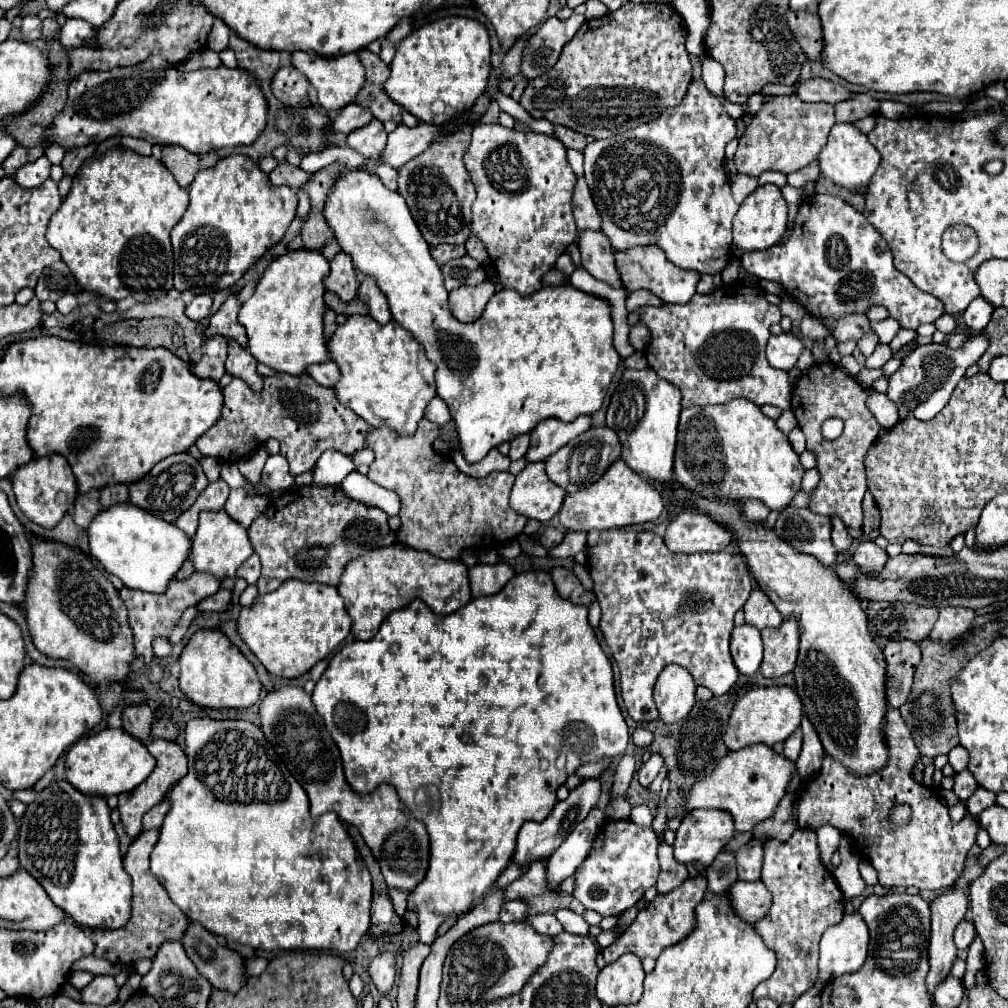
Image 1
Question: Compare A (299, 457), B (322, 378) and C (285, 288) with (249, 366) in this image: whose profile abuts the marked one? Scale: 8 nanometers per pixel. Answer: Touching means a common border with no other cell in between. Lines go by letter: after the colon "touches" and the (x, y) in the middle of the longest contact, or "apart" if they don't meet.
A: touches (248, 385)
B: apart
C: touches (252, 354)

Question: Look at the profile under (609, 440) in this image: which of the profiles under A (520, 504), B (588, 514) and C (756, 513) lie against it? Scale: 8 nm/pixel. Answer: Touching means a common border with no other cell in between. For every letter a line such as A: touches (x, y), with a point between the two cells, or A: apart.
A: touches (552, 480)
B: touches (595, 480)
C: apart

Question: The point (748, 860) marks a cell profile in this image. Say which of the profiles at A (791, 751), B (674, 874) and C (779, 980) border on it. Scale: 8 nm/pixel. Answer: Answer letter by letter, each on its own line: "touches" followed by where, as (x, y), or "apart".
A: apart
B: apart
C: touches (762, 860)

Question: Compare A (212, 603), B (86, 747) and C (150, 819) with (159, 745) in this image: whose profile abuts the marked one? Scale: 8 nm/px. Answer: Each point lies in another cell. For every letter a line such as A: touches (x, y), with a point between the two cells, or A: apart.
A: apart
B: touches (148, 775)
C: touches (148, 811)

